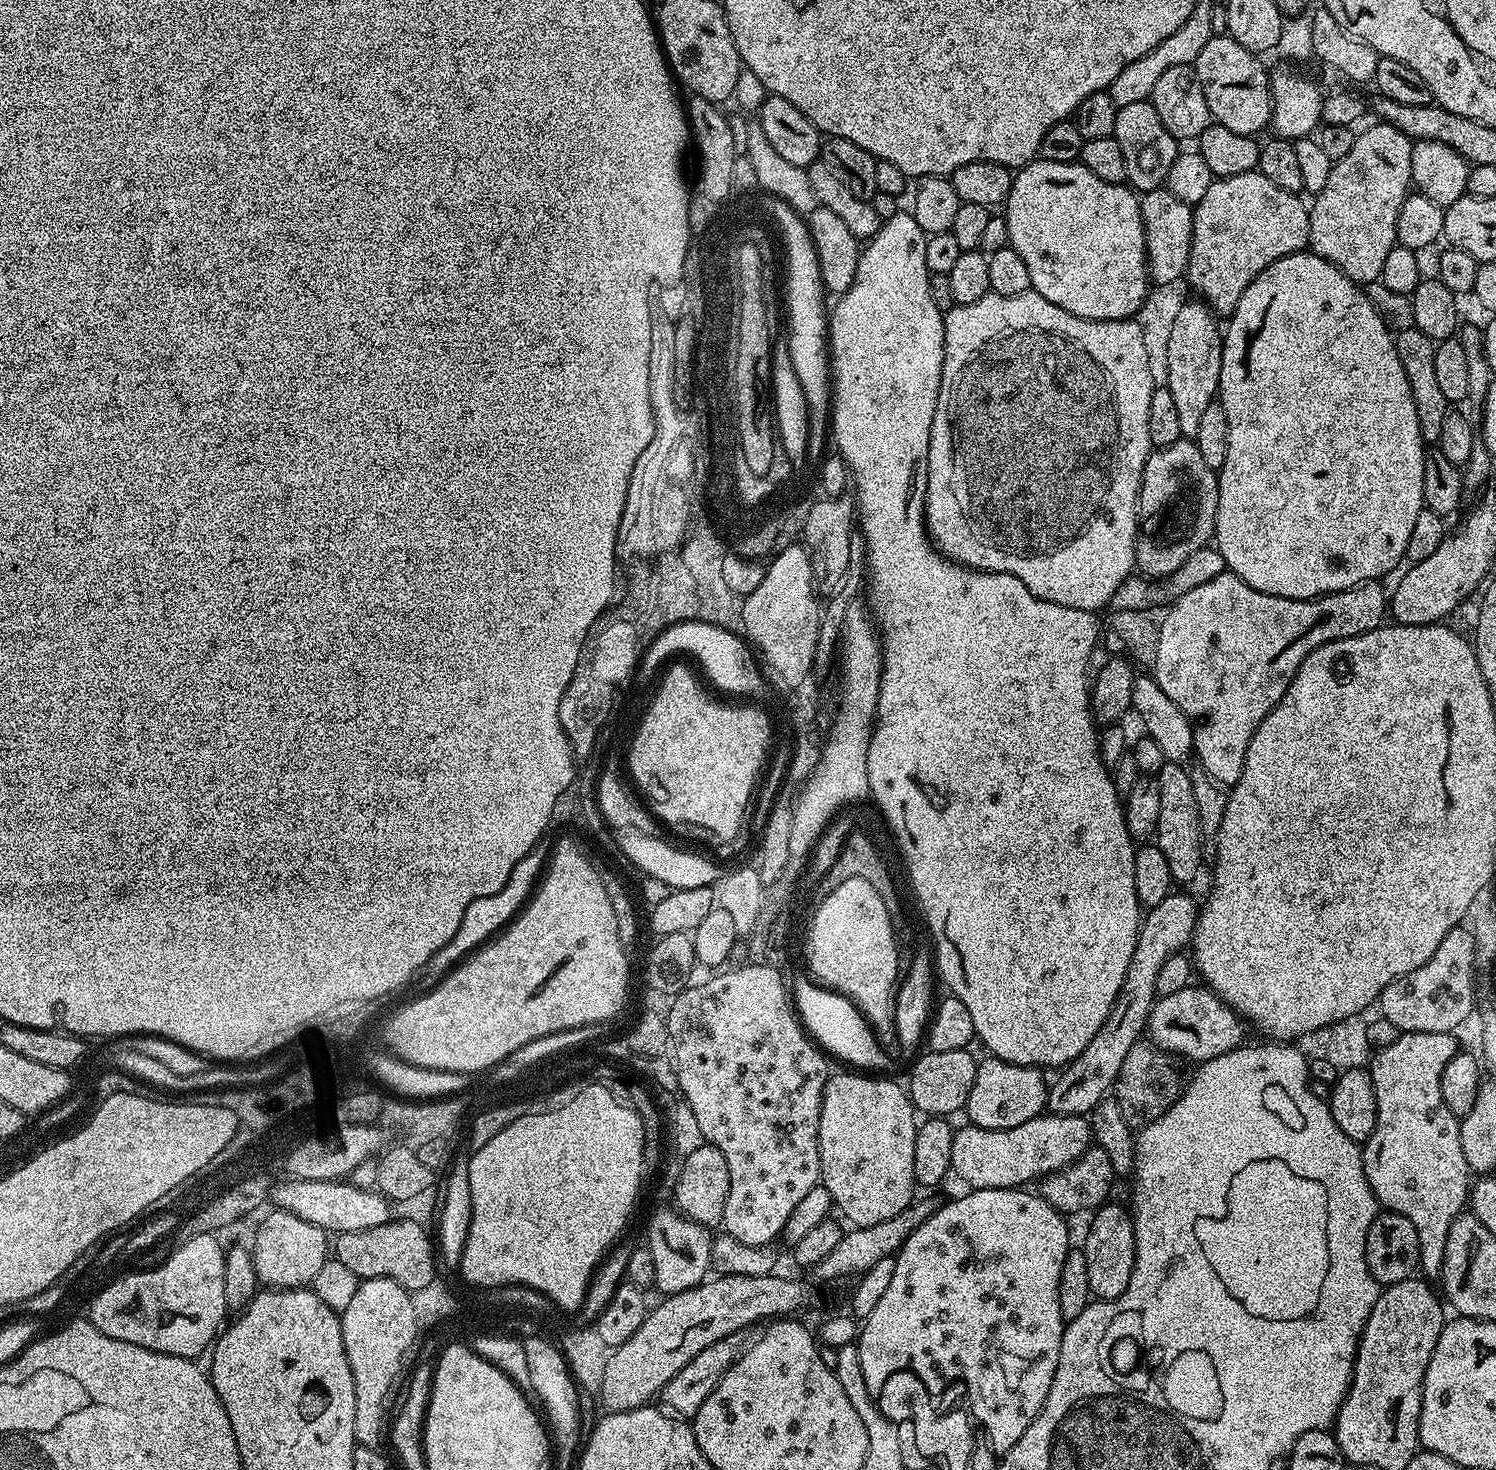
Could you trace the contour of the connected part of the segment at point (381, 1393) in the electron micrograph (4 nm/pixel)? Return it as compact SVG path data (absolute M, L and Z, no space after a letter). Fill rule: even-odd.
M361 1280L350 1306L346 1306L340 1316L344 1353L354 1378L356 1443L361 1448L380 1448L383 1440L385 1443L386 1425L390 1420L388 1395L404 1364L404 1355L411 1350L418 1333L412 1295L393 1280Z

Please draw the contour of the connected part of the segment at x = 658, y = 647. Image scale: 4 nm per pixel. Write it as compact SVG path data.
M689 620L680 624L674 624L663 629L658 637L649 643L650 648L645 649L638 664L638 674L644 678L650 677L664 660L672 654L690 654L698 662L702 672L710 672L712 678L728 688L728 690L756 690L760 680L758 674L746 654L746 650L740 644L740 636L730 631L726 631L718 625L701 622L699 620Z

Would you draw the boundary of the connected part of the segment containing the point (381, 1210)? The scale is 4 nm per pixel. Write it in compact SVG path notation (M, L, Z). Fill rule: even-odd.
M288 1178L285 1181L285 1184L277 1183L273 1187L271 1203L279 1211L294 1214L329 1234L370 1230L370 1226L382 1226L387 1220L393 1219L393 1205L388 1197L380 1195L379 1191L371 1187L360 1188L343 1179L306 1181Z

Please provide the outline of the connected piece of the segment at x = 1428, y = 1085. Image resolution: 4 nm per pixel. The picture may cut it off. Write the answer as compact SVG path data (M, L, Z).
M1402 1032L1393 1044L1379 1049L1373 1055L1376 1057L1373 1058L1372 1064L1370 1063L1374 1094L1378 1102L1378 1122L1374 1126L1374 1134L1370 1134L1370 1138L1362 1146L1364 1173L1374 1190L1377 1205L1381 1209L1397 1212L1402 1214L1402 1218L1410 1218L1410 1222L1414 1222L1414 1230L1418 1230L1418 1242L1420 1243L1420 1263L1418 1268L1428 1278L1433 1278L1432 1276L1436 1278L1441 1275L1447 1235L1450 1234L1451 1224L1465 1211L1470 1191L1470 1173L1466 1166L1466 1157L1462 1155L1462 1142L1460 1141L1460 1120L1442 1102L1442 1070L1446 1070L1446 1062L1450 1062L1450 1058L1454 1058L1457 1054L1458 1045L1456 1045L1456 1038L1451 1032Z

